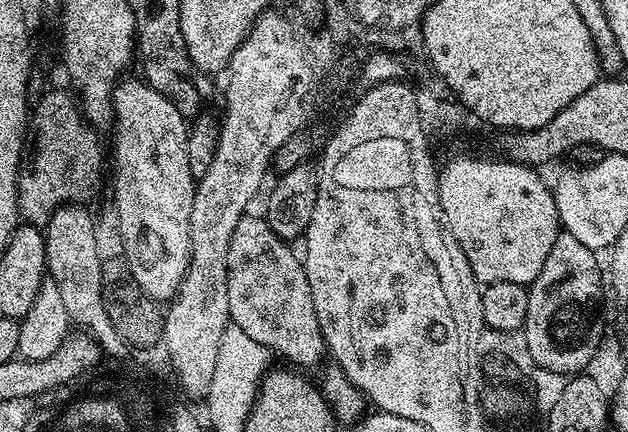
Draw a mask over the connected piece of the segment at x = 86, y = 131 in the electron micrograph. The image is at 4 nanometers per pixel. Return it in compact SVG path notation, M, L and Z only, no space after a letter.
M45 90L30 115L31 150L23 160L20 176L16 182L20 219L29 227L44 229L51 215L64 204L90 204L91 199L99 193L100 182L104 179L104 147L96 136L99 135L97 128L85 119L77 96L71 90L68 91Z

